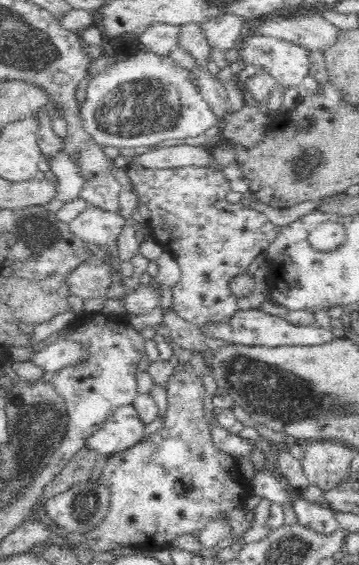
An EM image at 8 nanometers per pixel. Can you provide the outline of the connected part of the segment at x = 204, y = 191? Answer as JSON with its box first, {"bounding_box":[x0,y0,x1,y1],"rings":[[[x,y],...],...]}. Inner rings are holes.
{"bounding_box":[126,165,280,326],"rings":[[[129,165],[126,171],[133,193],[141,199],[142,205],[147,205],[151,213],[147,221],[151,235],[164,249],[175,255],[180,265],[181,279],[172,287],[173,310],[198,326],[226,320],[238,308],[237,297],[231,295],[229,289],[231,278],[248,271],[252,261],[277,237],[280,227],[258,210],[239,203],[229,203],[226,193],[230,190],[230,182],[225,178],[223,170],[202,165],[171,169],[145,169]]]}

